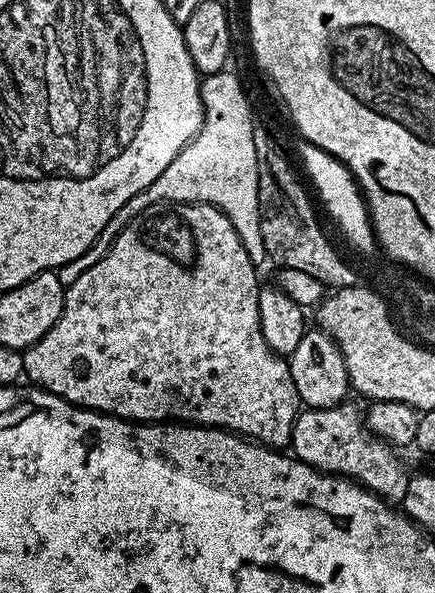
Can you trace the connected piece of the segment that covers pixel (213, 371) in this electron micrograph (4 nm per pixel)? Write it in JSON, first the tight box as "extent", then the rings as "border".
{"extent":[22,203,300,449],"border":[[[157,203],[156,205],[152,205],[140,212],[136,217],[132,217],[132,221],[128,221],[126,228],[116,237],[116,241],[112,241],[108,253],[104,253],[104,257],[100,257],[100,261],[96,261],[96,265],[92,265],[92,269],[84,269],[84,273],[80,273],[80,277],[76,277],[76,281],[72,281],[72,285],[65,288],[66,300],[64,301],[62,312],[56,321],[56,325],[52,325],[52,329],[48,329],[48,333],[44,333],[44,337],[40,337],[40,341],[36,341],[31,347],[25,348],[22,351],[22,356],[24,357],[23,376],[33,386],[40,387],[42,390],[52,393],[64,401],[75,403],[78,407],[87,407],[90,411],[100,411],[103,415],[115,415],[118,419],[128,419],[135,423],[177,421],[199,427],[220,427],[223,431],[233,431],[236,435],[253,439],[254,442],[261,443],[263,447],[273,447],[275,449],[289,448],[290,438],[292,437],[292,425],[296,421],[300,410],[300,400],[296,393],[296,384],[292,381],[289,362],[283,356],[270,350],[270,346],[264,341],[264,333],[260,331],[260,305],[258,304],[260,282],[258,283],[257,274],[259,275],[259,272],[256,270],[253,261],[248,257],[248,249],[244,249],[244,245],[240,241],[236,229],[232,227],[232,221],[220,208],[213,207],[207,203]]]}

